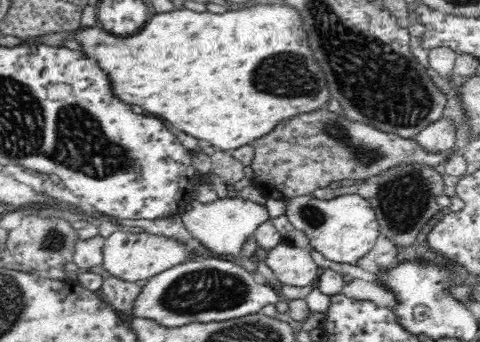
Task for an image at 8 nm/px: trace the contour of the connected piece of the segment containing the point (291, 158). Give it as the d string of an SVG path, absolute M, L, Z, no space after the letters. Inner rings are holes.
M327 107L299 113L276 127L275 131L251 143L254 149L251 184L265 199L290 200L313 194L317 188L326 188L332 181L366 180L401 164L421 163L436 168L454 155L452 150L429 152L419 146L414 137L407 139L384 132L329 111Z

